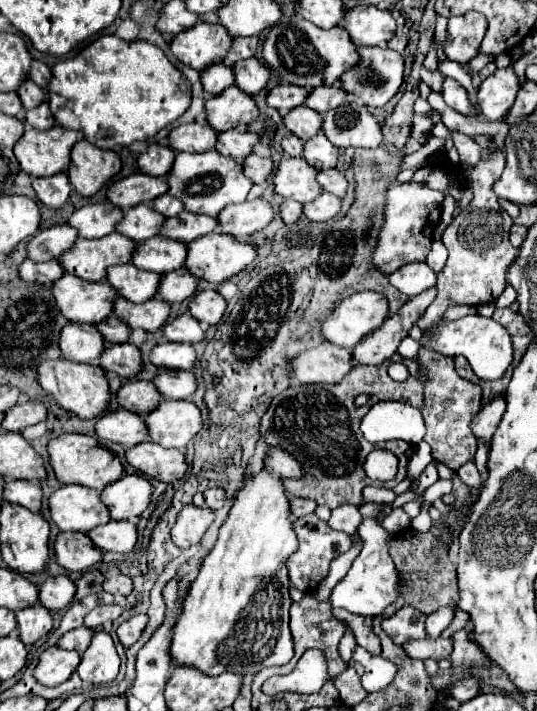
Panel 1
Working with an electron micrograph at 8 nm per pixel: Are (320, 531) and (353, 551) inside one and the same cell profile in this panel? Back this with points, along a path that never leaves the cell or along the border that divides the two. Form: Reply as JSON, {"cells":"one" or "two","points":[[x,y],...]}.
{"cells":"two","points":[[314,592],[326,579],[330,564],[334,561],[334,558],[346,552],[353,543]]}

